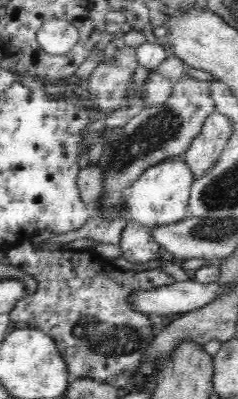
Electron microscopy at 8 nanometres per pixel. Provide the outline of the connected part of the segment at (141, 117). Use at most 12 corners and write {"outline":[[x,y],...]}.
{"outline":[[184,74],[168,99],[104,139],[92,212],[130,219],[126,191],[182,157],[216,110],[209,82]]}

